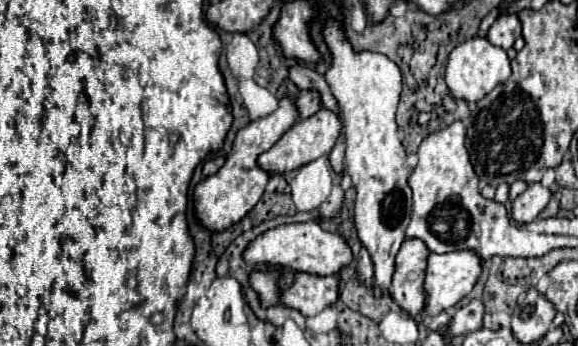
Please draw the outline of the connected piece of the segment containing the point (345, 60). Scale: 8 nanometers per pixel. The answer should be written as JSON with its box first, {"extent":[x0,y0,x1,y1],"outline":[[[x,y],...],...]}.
{"extent":[324,23,412,295],"outline":[[[340,23],[324,25],[324,39],[332,51],[332,67],[326,81],[340,105],[342,129],[346,135],[346,173],[356,189],[354,221],[362,245],[368,249],[374,263],[374,295],[388,293],[394,257],[406,239],[404,231],[412,215],[412,189],[408,177],[412,167],[406,163],[406,151],[396,127],[396,105],[402,91],[402,75],[394,61],[380,53],[356,53],[346,41]]]}

